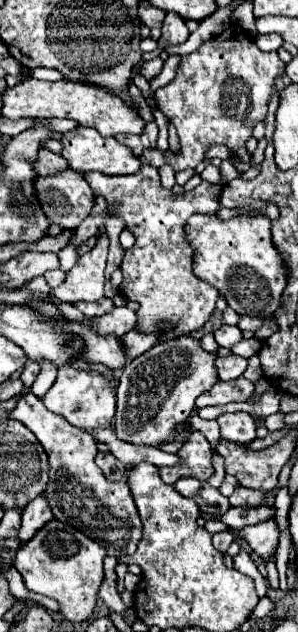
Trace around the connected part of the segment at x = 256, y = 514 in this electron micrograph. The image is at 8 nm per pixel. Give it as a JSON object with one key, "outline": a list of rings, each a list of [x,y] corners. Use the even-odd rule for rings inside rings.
{"outline":[[[232,507],[222,517],[218,517],[222,523],[226,523],[230,529],[244,529],[248,525],[256,525],[266,521],[266,517],[274,517],[276,507]]]}

